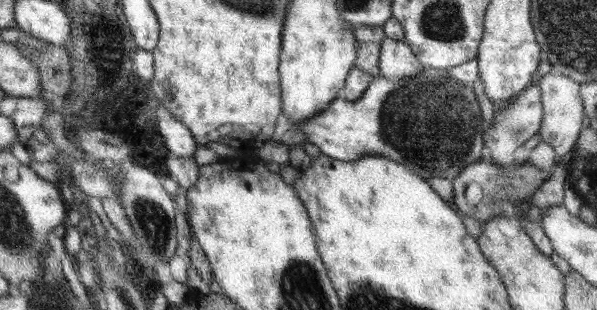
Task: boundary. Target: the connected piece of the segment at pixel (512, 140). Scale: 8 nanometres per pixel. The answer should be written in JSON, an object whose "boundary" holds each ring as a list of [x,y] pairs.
{"boundary":[[[535,82],[527,86],[513,98],[505,108],[495,110],[495,122],[491,128],[487,128],[486,134],[489,138],[484,140],[482,148],[482,158],[495,161],[503,170],[509,170],[509,167],[515,167],[518,164],[515,160],[515,150],[525,144],[529,138],[538,134],[543,118],[543,103],[541,103],[540,88]]]}

